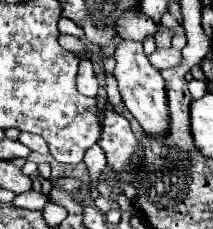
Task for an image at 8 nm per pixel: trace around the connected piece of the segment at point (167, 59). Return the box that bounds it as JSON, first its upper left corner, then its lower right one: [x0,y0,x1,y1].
[148,48,184,70]

